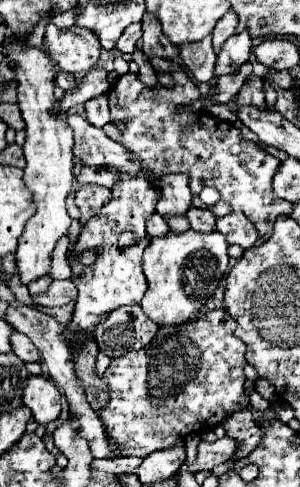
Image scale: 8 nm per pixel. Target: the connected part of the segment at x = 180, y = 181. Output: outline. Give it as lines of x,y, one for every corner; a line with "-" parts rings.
165,174
161,178
149,176
149,182
161,192
157,202
157,212
165,218
169,216
183,216
185,210
191,206
191,192
189,192
189,176
185,174

